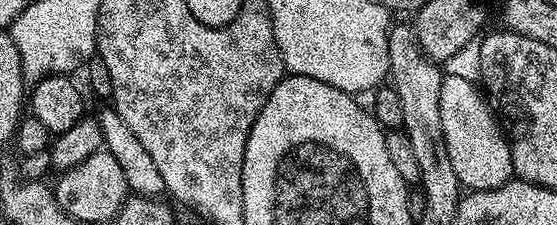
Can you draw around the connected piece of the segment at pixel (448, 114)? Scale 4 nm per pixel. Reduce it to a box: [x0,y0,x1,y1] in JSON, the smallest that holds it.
[440,76,513,191]

